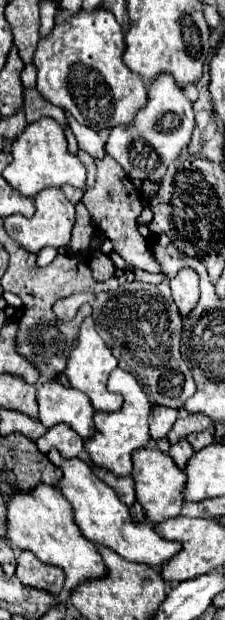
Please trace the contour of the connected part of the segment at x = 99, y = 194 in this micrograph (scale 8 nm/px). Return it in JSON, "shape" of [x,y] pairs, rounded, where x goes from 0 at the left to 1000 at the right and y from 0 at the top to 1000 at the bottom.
{"shape":[[[462,252],[453,258],[427,258],[427,297],[409,303],[382,306],[364,326],[391,335],[409,358],[436,371],[453,371],[453,377],[507,394],[507,406],[533,410],[587,432],[622,432],[676,442],[711,442],[711,429],[693,423],[693,416],[676,413],[649,387],[622,381],[613,374],[613,361],[604,352],[631,342],[631,323],[613,306],[596,303],[596,297],[578,294],[569,281],[524,268],[524,261],[498,252]]]}

